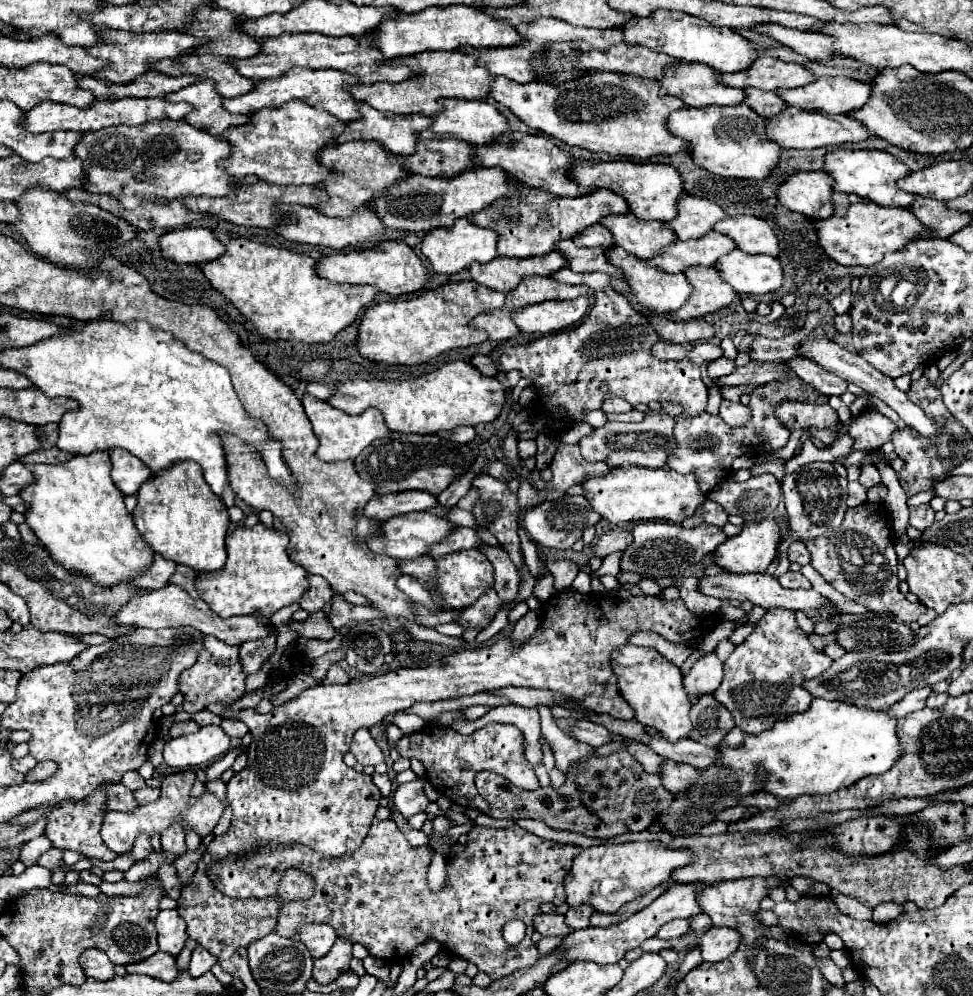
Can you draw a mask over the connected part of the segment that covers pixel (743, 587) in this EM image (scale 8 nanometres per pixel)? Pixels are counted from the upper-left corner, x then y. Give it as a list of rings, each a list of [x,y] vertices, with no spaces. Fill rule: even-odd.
[[[719,574],[719,576],[705,576],[699,582],[699,588],[703,594],[707,596],[715,596],[715,598],[737,598],[741,602],[751,600],[757,606],[763,608],[787,608],[787,610],[801,610],[807,614],[807,618],[811,622],[823,622],[829,620],[829,616],[833,612],[841,612],[839,606],[835,602],[831,602],[813,589],[785,589],[777,578],[769,576],[769,574]]]

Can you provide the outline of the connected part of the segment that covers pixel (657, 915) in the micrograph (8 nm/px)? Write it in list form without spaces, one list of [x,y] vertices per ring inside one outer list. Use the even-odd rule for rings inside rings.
[[[673,884],[671,888],[667,888],[657,900],[653,900],[649,906],[645,906],[643,910],[639,910],[637,914],[633,914],[631,918],[627,918],[621,924],[613,924],[609,928],[585,928],[585,930],[575,930],[571,934],[567,934],[561,944],[547,952],[547,954],[539,954],[539,958],[545,956],[559,956],[565,962],[575,962],[575,960],[591,960],[597,964],[613,964],[619,962],[625,952],[641,946],[647,938],[655,936],[657,930],[667,924],[673,918],[691,918],[695,914],[699,914],[701,908],[697,904],[697,896],[695,896],[695,888],[689,884]]]

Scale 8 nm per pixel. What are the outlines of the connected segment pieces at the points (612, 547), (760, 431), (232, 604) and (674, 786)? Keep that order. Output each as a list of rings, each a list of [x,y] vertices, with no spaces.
[[[617,528],[617,530],[609,530],[605,532],[603,536],[597,538],[597,542],[591,544],[591,554],[593,556],[607,556],[611,552],[617,552],[617,550],[625,550],[631,542],[631,532],[629,530],[623,530],[623,528]]]
[[[789,374],[785,378],[781,378],[779,382],[771,382],[765,384],[761,388],[757,388],[751,394],[751,420],[745,426],[733,428],[727,426],[723,422],[721,416],[709,416],[707,412],[703,412],[701,416],[695,418],[685,418],[683,414],[675,418],[675,442],[677,442],[677,450],[673,450],[673,454],[669,456],[669,468],[673,468],[675,472],[681,474],[695,474],[701,490],[709,492],[713,490],[721,480],[723,480],[723,472],[731,472],[731,462],[737,456],[743,454],[761,454],[761,452],[771,452],[775,448],[781,448],[787,444],[789,440],[789,430],[775,418],[773,414],[773,406],[781,400],[813,400],[813,402],[827,402],[827,396],[819,394],[811,384],[803,384],[799,380],[799,376]]]
[[[261,522],[253,528],[237,528],[227,538],[225,568],[211,574],[197,574],[197,592],[221,618],[255,612],[271,618],[277,610],[289,604],[299,604],[301,596],[309,590],[309,580],[305,568],[289,560],[287,544],[289,536],[275,528],[267,528]]]
[[[665,760],[663,766],[665,766],[661,772],[663,786],[669,788],[669,792],[673,794],[689,790],[695,784],[695,780],[701,776],[701,772],[689,764],[677,764],[673,760]]]

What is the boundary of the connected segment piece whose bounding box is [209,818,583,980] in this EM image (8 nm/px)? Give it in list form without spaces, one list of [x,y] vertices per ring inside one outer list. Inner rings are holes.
[[[375,820],[369,828],[369,834],[365,836],[361,848],[343,860],[339,858],[323,858],[317,852],[311,852],[309,848],[299,846],[279,846],[277,850],[273,846],[265,852],[259,852],[257,856],[249,860],[223,860],[209,868],[209,878],[215,882],[215,886],[225,892],[231,898],[245,898],[245,896],[261,896],[271,898],[277,894],[281,876],[289,868],[297,868],[301,872],[309,872],[315,882],[315,894],[309,900],[301,902],[283,902],[279,908],[277,926],[273,932],[281,936],[295,936],[301,926],[313,924],[313,922],[325,922],[331,924],[339,938],[349,942],[363,944],[371,956],[387,960],[387,962],[403,962],[419,944],[423,944],[427,938],[433,938],[441,944],[443,950],[449,950],[449,954],[461,956],[467,962],[477,964],[481,972],[485,972],[491,980],[499,980],[503,976],[513,974],[519,968],[525,968],[529,964],[535,964],[537,960],[537,948],[531,940],[533,934],[533,918],[541,912],[543,902],[563,904],[565,902],[565,876],[569,874],[573,858],[583,850],[577,844],[559,844],[553,840],[543,840],[519,826],[513,828],[479,828],[475,826],[470,831],[468,843],[463,854],[451,858],[447,862],[447,876],[445,884],[439,892],[433,892],[428,886],[427,873],[431,862],[431,850],[427,846],[413,848],[399,830],[396,823],[389,820]],[[509,920],[523,920],[529,928],[529,938],[523,938],[519,944],[511,946],[505,944],[501,936],[501,928]],[[413,926],[419,928],[419,934],[413,934]]]

